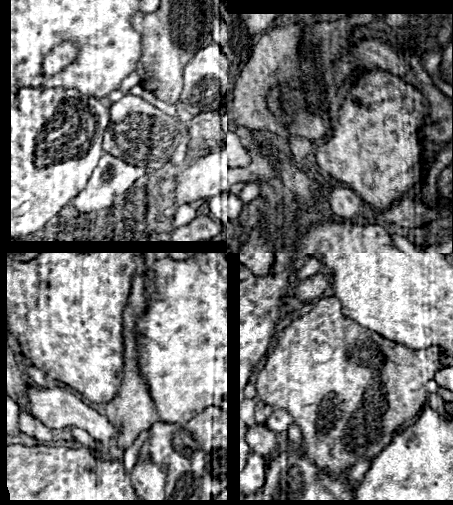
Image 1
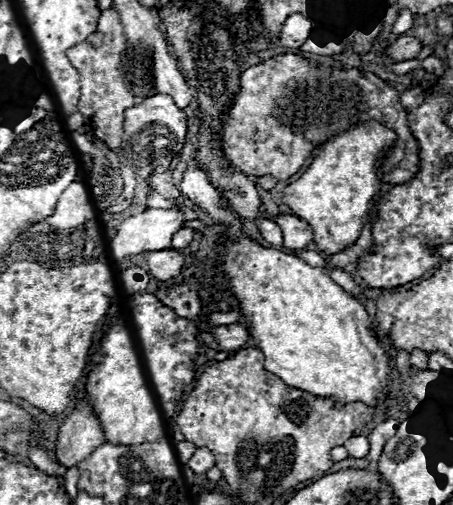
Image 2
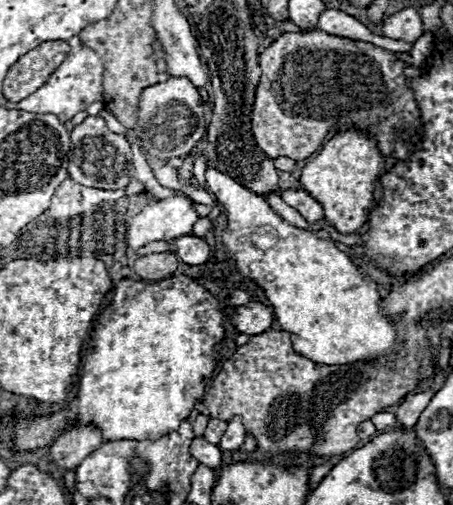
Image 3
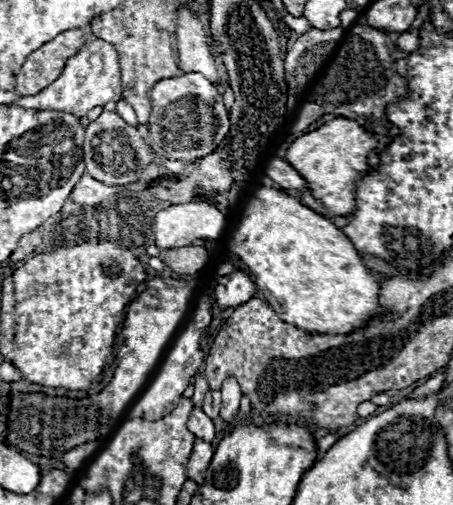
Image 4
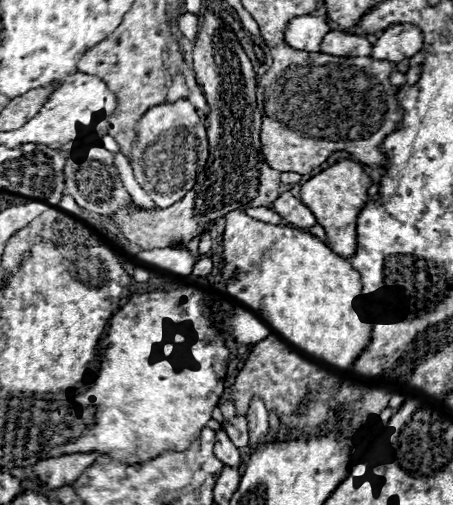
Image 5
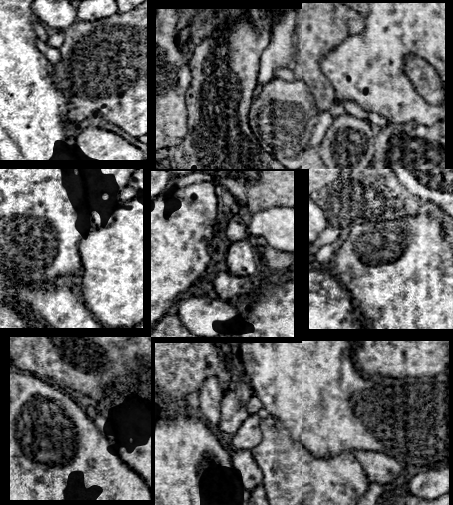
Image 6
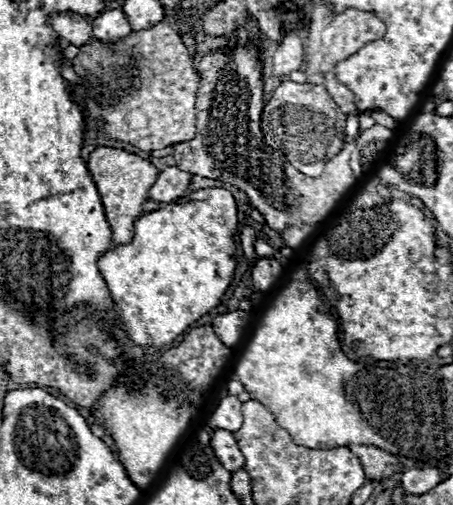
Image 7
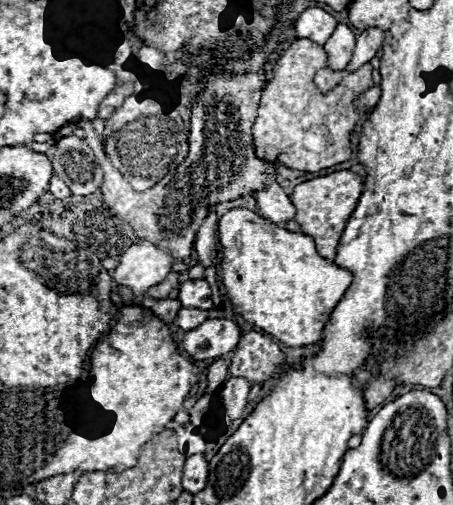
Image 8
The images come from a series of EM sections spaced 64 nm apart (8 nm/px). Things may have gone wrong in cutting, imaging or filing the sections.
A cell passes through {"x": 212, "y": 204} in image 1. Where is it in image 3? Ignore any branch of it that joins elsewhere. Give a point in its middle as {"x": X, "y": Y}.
{"x": 193, "y": 251}

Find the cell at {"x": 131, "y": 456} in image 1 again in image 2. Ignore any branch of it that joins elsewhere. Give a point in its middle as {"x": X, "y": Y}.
{"x": 72, "y": 476}

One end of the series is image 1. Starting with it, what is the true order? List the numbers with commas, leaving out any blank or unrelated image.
1, 2, 3, 4, 5, 6, 7, 8

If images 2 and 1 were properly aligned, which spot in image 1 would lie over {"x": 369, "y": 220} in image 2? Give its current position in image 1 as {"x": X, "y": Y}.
{"x": 408, "y": 183}

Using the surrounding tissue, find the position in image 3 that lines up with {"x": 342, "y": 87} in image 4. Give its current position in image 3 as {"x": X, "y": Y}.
{"x": 346, "y": 106}

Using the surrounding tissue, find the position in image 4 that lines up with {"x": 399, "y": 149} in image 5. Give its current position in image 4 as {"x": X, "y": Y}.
{"x": 397, "y": 116}

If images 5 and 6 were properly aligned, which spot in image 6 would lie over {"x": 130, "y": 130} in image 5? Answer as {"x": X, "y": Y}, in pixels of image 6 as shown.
{"x": 314, "y": 95}

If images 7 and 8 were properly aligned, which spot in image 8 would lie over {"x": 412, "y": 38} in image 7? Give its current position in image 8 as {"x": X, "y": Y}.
{"x": 36, "y": 53}

